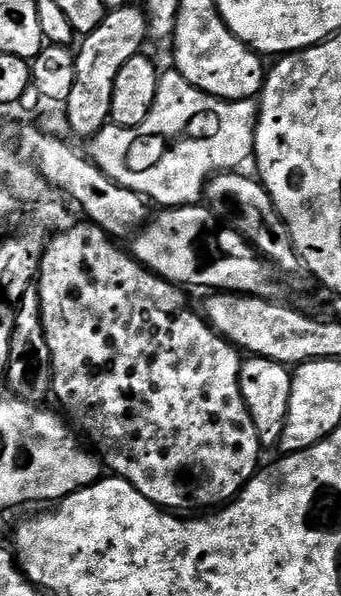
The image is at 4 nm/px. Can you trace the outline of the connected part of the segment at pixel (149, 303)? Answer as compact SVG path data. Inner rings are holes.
M75 223L70 229L54 234L46 244L42 267L36 278L36 288L42 308L44 335L48 339L50 352L53 400L58 400L66 408L65 416L86 432L85 440L96 450L103 466L113 476L122 477L132 483L132 487L136 487L136 491L140 491L144 499L167 511L186 511L190 504L221 507L233 501L255 473L259 472L258 456L263 456L264 453L256 435L256 423L252 423L252 415L244 403L244 395L240 395L243 354L230 341L225 341L197 308L190 309L185 295L182 294L185 292L179 286L157 277L151 269L145 269L123 246L122 250L118 245L121 244L115 243L103 229L89 223ZM182 473L191 473L195 477L194 486L190 486L182 478Z

